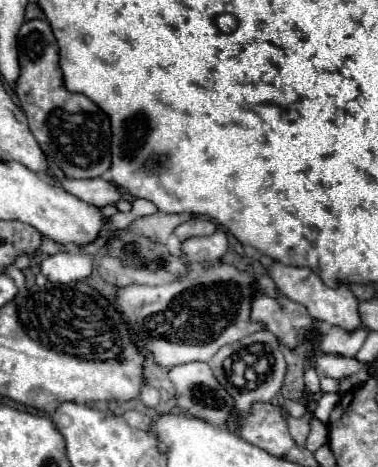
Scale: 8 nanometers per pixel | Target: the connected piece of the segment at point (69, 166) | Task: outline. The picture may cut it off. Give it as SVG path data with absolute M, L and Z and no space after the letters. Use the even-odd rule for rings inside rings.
M33 19L19 31L19 79L17 97L29 119L31 133L51 163L59 165L67 177L101 177L111 167L109 117L85 95L65 89L59 67L59 45L47 21ZM63 83L63 89L61 89ZM55 109L55 111L53 111Z

